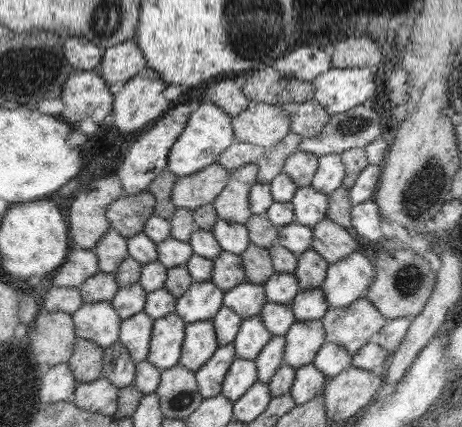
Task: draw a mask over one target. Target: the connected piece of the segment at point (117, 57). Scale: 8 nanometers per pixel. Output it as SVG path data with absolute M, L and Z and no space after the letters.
M132 39L105 48L102 63L96 70L105 83L115 91L146 66L147 62L143 52L135 39Z

